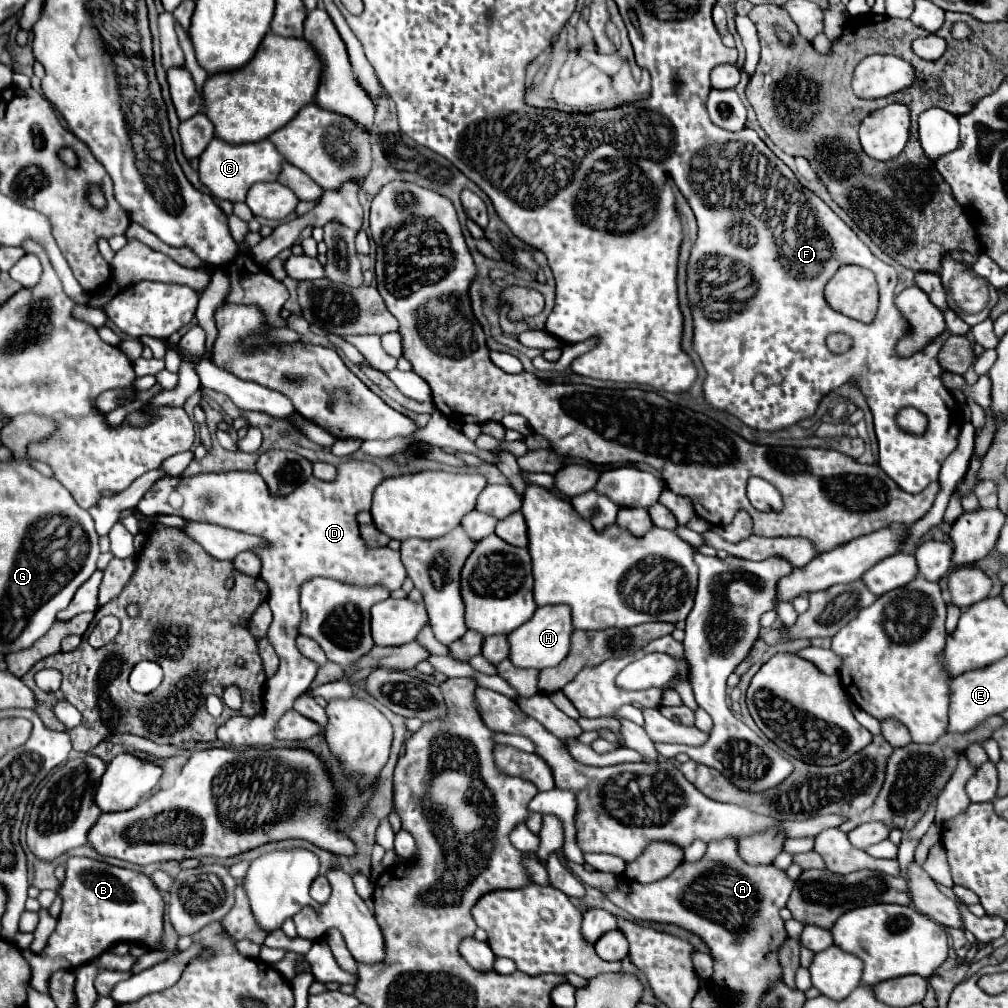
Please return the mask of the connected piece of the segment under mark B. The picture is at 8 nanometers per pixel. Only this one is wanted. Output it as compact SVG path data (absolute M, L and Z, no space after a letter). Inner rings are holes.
M71 856L65 870L65 880L57 889L63 901L61 914L49 936L47 952L43 956L35 956L31 950L23 952L23 958L33 970L31 984L43 994L47 994L47 980L53 972L83 966L118 942L145 940L149 948L155 948L164 932L163 898L143 872L117 868L83 856ZM127 922L131 922L131 926L127 926Z

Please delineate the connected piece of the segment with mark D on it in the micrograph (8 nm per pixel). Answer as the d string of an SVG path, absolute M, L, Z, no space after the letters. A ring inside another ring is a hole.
M347 460L337 466L337 480L325 482L315 476L307 480L307 496L299 486L287 496L273 496L257 472L201 472L189 478L167 476L159 480L139 502L137 510L145 516L175 514L189 520L205 520L217 526L259 534L269 542L269 548L259 550L263 562L261 578L269 584L269 606L273 610L273 624L269 628L269 642L279 656L275 676L267 680L265 712L255 718L233 716L219 730L219 740L243 748L257 748L275 742L275 722L281 714L293 708L299 695L309 690L317 668L315 662L303 658L295 646L297 628L301 622L299 586L313 576L335 578L349 584L373 586L383 584L389 590L399 590L405 580L405 566L399 552L391 548L369 548L359 534L357 514L371 508L371 496L377 484L383 482L383 470L369 460Z

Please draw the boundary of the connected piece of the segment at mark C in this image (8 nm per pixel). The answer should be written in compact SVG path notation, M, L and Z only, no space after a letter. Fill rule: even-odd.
M213 138L207 150L199 158L199 178L215 198L229 200L229 202L245 202L241 198L247 196L247 190L255 182L277 180L283 162L285 158L277 152L273 142L267 138L259 142L249 142L249 144L227 144L219 138Z

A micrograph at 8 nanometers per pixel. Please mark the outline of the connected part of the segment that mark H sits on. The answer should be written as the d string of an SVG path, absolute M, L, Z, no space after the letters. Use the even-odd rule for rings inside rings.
M543 606L537 608L531 620L527 620L523 626L513 630L509 634L509 644L511 644L511 654L509 660L517 668L535 668L543 670L549 666L557 666L567 658L569 648L571 648L571 608L569 606Z

